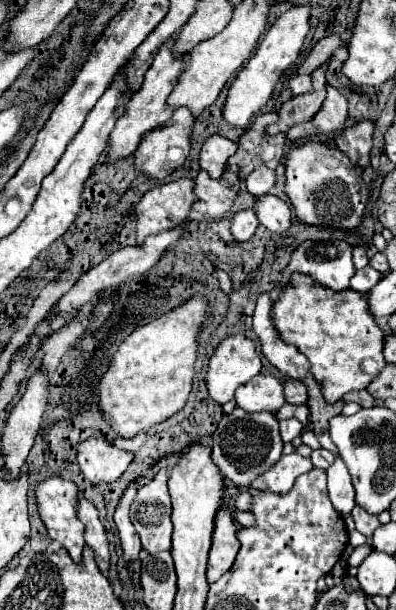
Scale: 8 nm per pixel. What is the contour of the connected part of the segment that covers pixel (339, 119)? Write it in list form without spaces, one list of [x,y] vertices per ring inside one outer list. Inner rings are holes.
[[[332,86],[326,88],[328,96],[326,102],[322,104],[322,110],[314,116],[314,120],[306,124],[296,124],[286,132],[290,142],[302,142],[310,138],[312,134],[330,134],[330,132],[342,132],[346,126],[346,116],[348,116],[348,102],[346,98]]]

